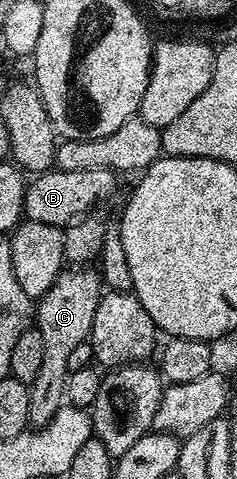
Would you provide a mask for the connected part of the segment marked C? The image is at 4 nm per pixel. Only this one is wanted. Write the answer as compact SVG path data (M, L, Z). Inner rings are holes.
M93 267L66 268L51 283L51 291L39 298L35 305L35 328L43 335L43 364L39 375L35 375L29 386L29 423L33 427L44 427L66 400L65 380L70 371L67 362L79 343L89 340L89 332L95 323L95 307L99 307L103 296L101 274Z

